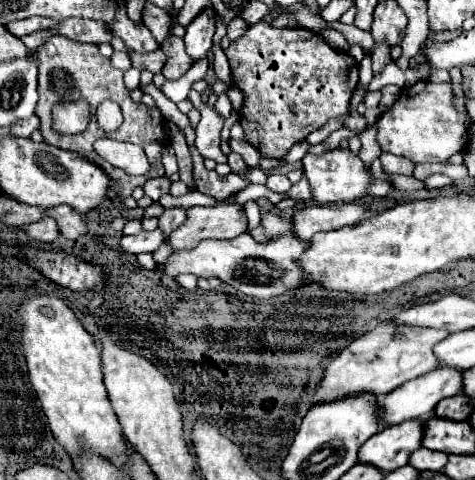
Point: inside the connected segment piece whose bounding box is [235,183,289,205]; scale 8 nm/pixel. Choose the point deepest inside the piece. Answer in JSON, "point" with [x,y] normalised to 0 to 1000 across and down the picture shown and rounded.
{"point":[533,400]}

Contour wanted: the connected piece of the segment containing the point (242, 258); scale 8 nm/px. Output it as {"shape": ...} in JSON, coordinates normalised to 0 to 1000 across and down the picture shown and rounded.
{"shape":[[[558,444],[549,452],[549,469],[562,477],[562,485],[579,490],[579,498],[562,510],[537,506],[537,498],[524,485],[507,485],[495,498],[427,498],[406,519],[381,519],[364,523],[360,535],[331,552],[331,560],[356,577],[373,577],[381,569],[402,569],[411,577],[457,577],[478,594],[491,594],[499,606],[537,619],[537,623],[571,623],[583,619],[608,602],[625,602],[638,594],[638,565],[629,565],[629,552],[621,540],[646,519],[646,502],[617,498],[608,485],[613,456],[592,452],[583,444]]]}

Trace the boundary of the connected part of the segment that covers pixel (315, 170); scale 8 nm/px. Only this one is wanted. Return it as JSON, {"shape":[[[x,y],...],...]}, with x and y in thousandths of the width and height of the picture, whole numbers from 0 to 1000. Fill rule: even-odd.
{"shape":[[[718,306],[676,319],[676,323],[646,319],[638,327],[638,352],[642,352],[642,365],[655,381],[659,415],[676,427],[747,423],[773,406],[773,390],[781,385],[781,365],[773,360],[764,335],[752,323],[743,323],[735,310],[718,310]]]}

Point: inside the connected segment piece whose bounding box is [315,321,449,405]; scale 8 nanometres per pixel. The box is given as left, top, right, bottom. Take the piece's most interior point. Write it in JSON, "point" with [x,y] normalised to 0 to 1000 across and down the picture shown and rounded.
{"point":[794,754]}

